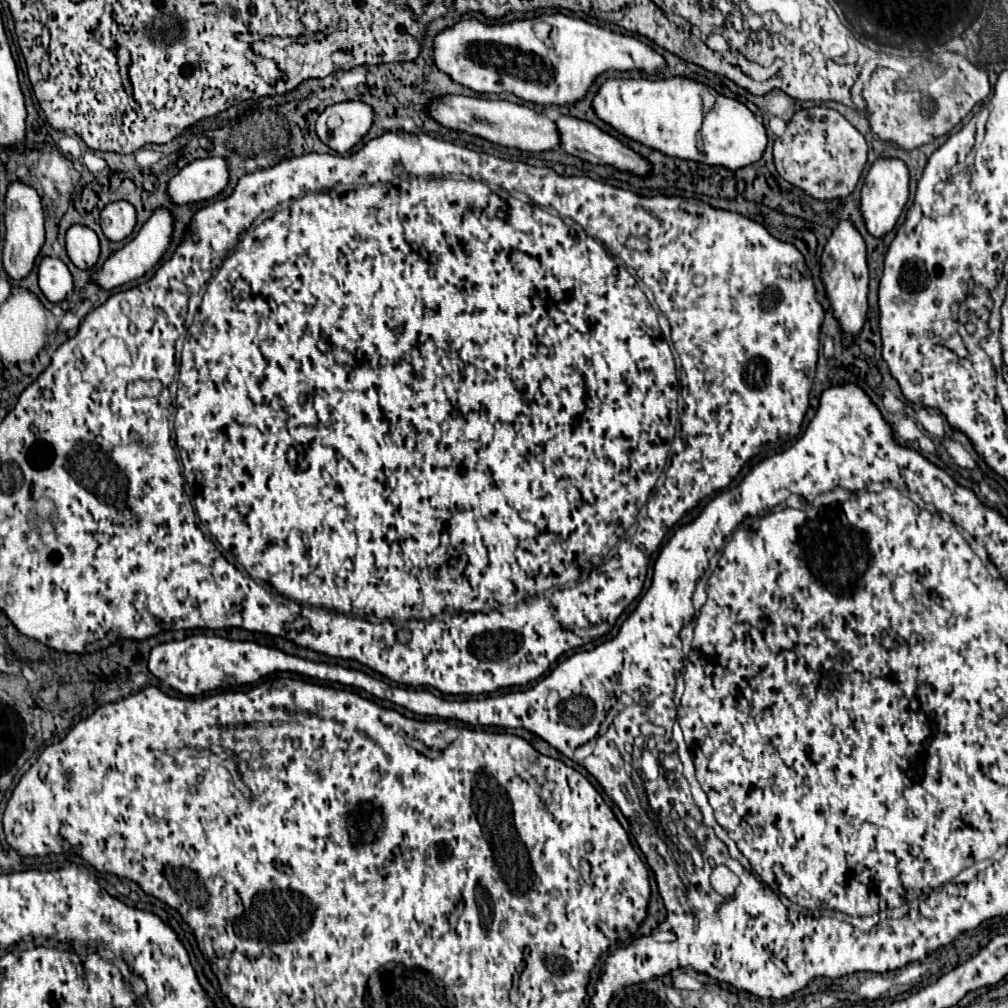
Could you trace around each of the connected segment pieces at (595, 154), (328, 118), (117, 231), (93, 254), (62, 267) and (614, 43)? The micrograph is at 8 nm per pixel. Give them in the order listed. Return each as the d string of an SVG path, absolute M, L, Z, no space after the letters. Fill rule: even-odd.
M560 116L558 120L554 120L554 124L556 124L556 130L560 134L560 148L564 152L578 156L578 158L592 162L592 164L608 164L608 166L614 166L618 170L626 170L626 172L632 172L636 176L644 176L644 172L648 172L648 164L644 164L644 160L640 160L640 156L636 156L636 152L632 152L628 146L624 146L614 136L602 132L594 124L590 124L586 120L572 118L572 116Z
M340 102L328 106L316 120L318 138L336 150L338 154L348 152L356 146L362 136L370 130L374 122L374 112L364 102Z
M110 202L100 212L100 228L108 240L124 240L136 226L136 210L130 202Z
M74 224L66 232L66 252L76 268L88 270L98 262L100 244L94 230L82 224Z
M44 256L40 260L38 284L42 294L54 304L62 302L74 290L68 266L60 258L50 258L50 256Z
M542 14L508 24L484 24L478 18L460 20L432 40L434 66L456 84L474 92L512 92L536 104L574 104L582 100L594 78L606 70L662 72L666 62L634 36L616 34L566 14Z

